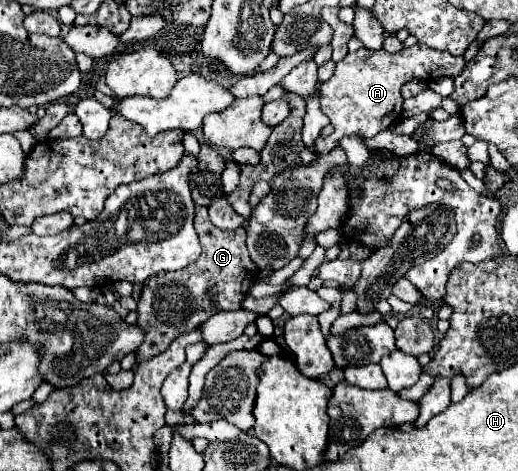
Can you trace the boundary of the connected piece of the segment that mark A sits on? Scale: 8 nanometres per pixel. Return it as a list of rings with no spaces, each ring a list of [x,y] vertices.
[[[414,44],[410,48],[402,48],[400,52],[372,52],[368,48],[360,48],[356,52],[348,52],[340,62],[336,62],[336,70],[332,78],[320,84],[320,110],[330,118],[334,132],[328,138],[318,138],[318,152],[328,154],[330,150],[340,146],[340,140],[346,136],[364,136],[372,138],[380,130],[390,128],[402,114],[400,88],[412,80],[422,78],[424,82],[432,82],[436,78],[456,78],[462,74],[466,66],[464,56],[454,56],[450,52],[440,52],[426,48],[422,44]]]

